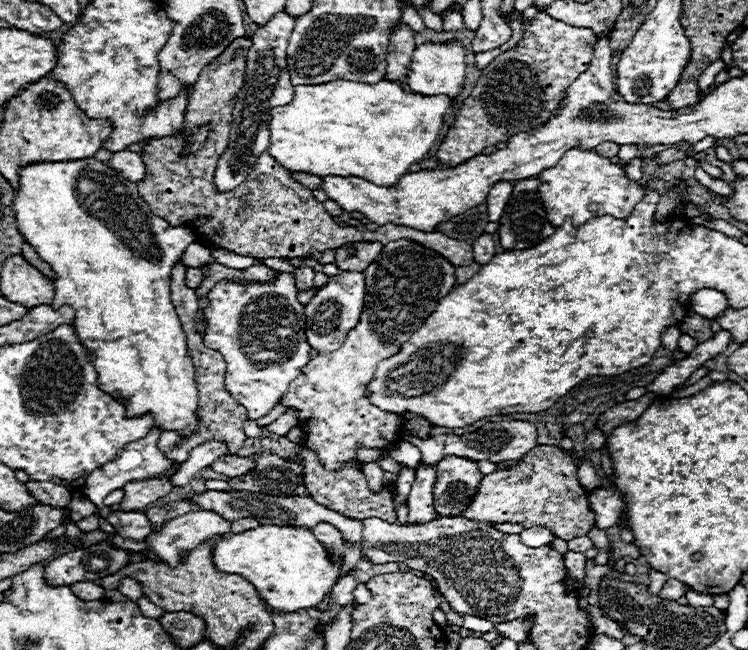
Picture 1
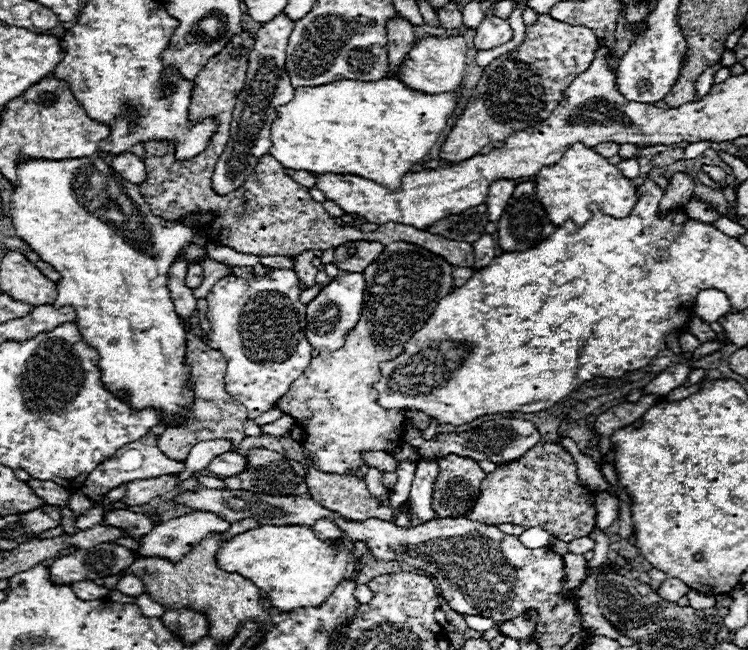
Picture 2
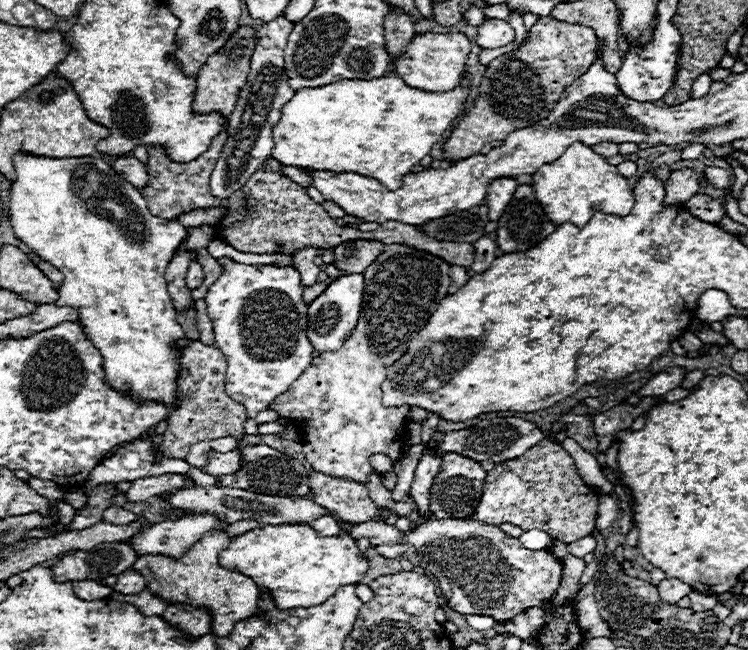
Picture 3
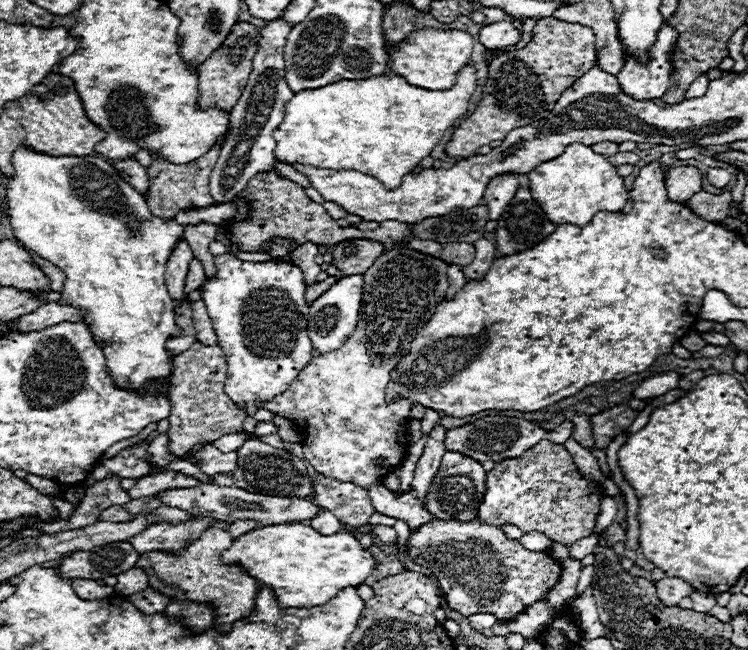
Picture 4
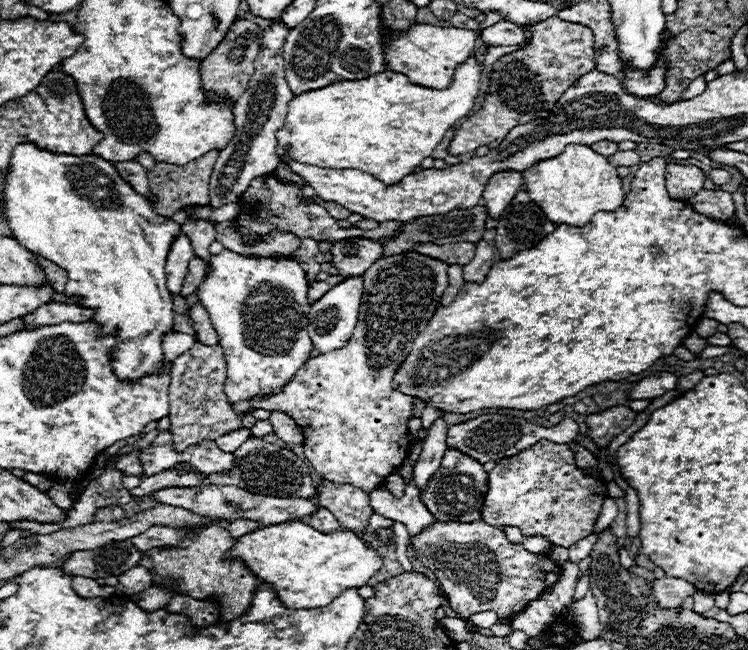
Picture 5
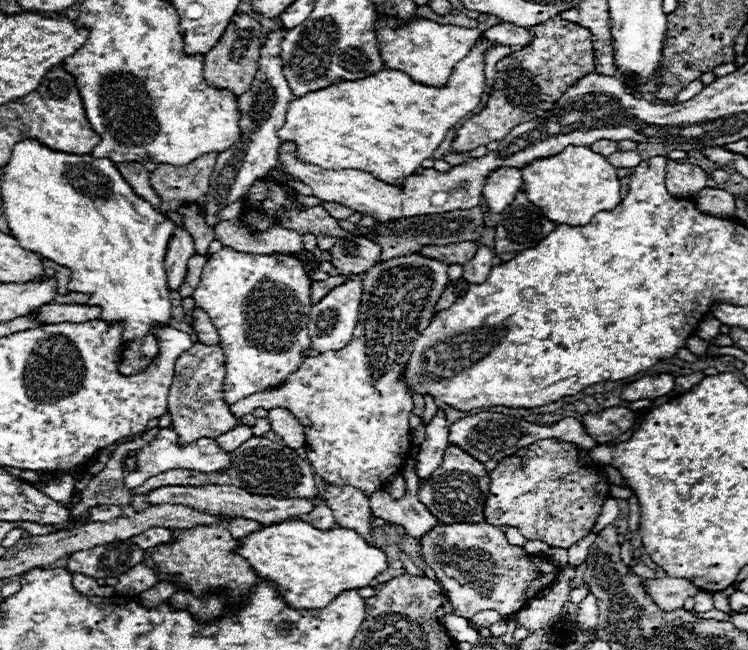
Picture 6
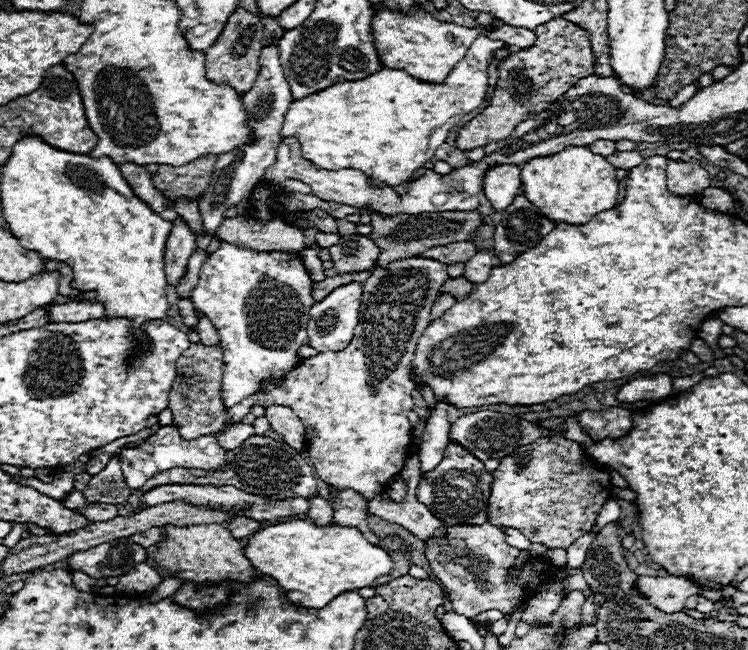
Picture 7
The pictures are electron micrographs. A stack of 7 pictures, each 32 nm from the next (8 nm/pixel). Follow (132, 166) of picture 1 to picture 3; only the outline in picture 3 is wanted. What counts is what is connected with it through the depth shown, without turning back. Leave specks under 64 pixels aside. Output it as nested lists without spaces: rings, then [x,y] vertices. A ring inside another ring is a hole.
[[[132,154],[128,156],[122,156],[122,158],[116,158],[110,162],[110,166],[120,172],[120,176],[124,176],[126,180],[130,180],[130,184],[136,184],[136,188],[142,188],[148,180],[148,174],[146,174],[146,166],[134,158]]]

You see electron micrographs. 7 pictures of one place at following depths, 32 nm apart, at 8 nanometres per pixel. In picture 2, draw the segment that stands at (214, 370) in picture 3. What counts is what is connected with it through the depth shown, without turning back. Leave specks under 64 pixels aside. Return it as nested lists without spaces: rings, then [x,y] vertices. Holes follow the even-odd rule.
[[[186,330],[186,358],[192,364],[192,384],[196,392],[196,402],[194,410],[190,412],[190,422],[180,426],[180,428],[166,428],[158,440],[158,448],[170,458],[170,460],[180,460],[184,462],[192,446],[204,440],[230,440],[232,442],[232,452],[240,450],[240,442],[246,438],[242,424],[248,420],[246,408],[232,400],[232,396],[224,390],[224,372],[226,372],[226,360],[218,350],[208,348],[200,336],[194,336],[190,330]]]

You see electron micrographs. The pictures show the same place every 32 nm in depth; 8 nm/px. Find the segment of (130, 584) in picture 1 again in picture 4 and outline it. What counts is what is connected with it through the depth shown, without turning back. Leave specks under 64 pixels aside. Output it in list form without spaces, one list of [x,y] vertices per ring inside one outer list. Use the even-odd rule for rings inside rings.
[[[130,568],[128,572],[120,574],[118,576],[118,584],[114,586],[114,590],[118,594],[124,594],[124,596],[142,592],[146,588],[148,588],[148,578],[146,578],[146,574],[140,568]]]

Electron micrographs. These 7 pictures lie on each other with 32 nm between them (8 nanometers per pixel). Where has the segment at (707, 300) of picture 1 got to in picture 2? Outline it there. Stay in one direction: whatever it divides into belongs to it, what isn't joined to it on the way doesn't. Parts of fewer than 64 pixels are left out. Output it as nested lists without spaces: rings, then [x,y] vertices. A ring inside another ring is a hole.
[[[702,290],[694,298],[694,312],[698,316],[704,316],[708,322],[716,322],[720,316],[730,312],[732,306],[724,292],[720,290]]]

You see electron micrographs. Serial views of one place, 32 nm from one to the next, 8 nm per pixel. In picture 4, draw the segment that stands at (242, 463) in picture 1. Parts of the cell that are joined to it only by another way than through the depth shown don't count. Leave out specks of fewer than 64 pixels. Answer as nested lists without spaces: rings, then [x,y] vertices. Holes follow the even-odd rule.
[[[206,446],[198,454],[198,458],[202,460],[202,464],[200,464],[202,472],[208,474],[208,476],[216,476],[216,474],[224,474],[224,472],[226,474],[234,472],[236,466],[238,466],[238,454],[236,452],[224,454],[224,452],[216,450],[214,446]]]

